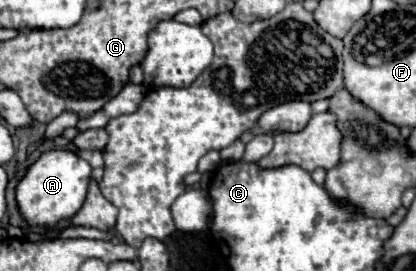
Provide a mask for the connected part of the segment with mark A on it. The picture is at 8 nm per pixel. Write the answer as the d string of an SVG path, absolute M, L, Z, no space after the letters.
M70 150L44 152L16 184L16 204L22 220L30 228L54 228L58 222L72 218L84 204L90 174L90 164Z

